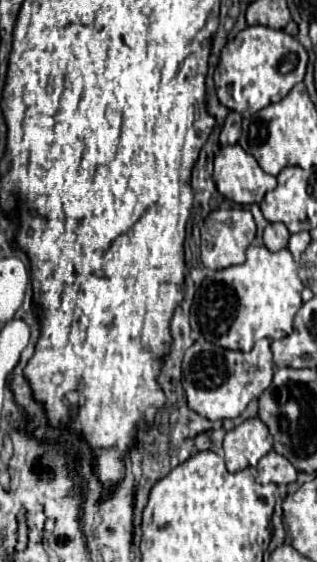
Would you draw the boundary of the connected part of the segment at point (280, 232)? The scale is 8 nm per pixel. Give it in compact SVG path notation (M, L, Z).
M267 224L265 232L263 232L263 244L267 250L271 252L279 252L283 248L287 248L289 242L289 230L283 224Z

